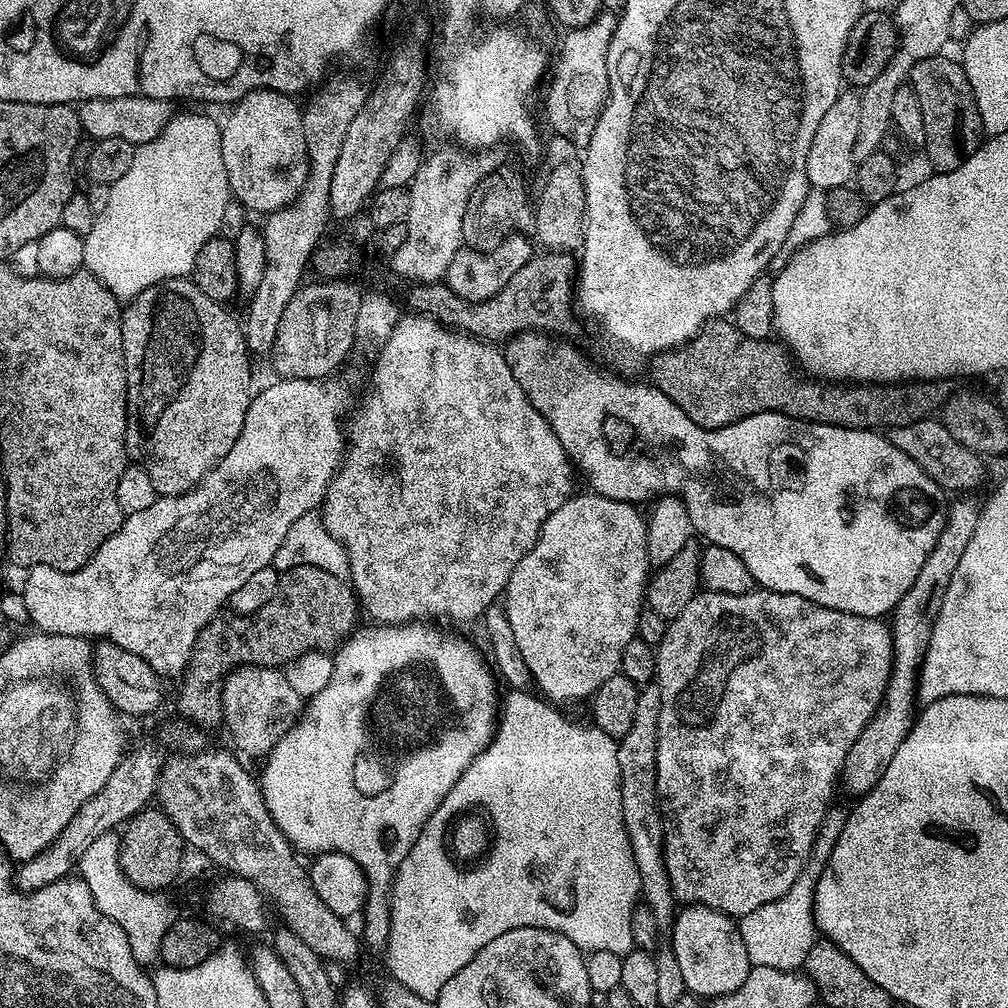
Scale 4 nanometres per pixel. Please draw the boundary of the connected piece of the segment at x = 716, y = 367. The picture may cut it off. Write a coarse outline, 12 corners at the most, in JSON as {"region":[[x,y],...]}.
{"region":[[728,318],[659,353],[651,383],[703,428],[781,412],[891,430],[942,380],[817,380]]}

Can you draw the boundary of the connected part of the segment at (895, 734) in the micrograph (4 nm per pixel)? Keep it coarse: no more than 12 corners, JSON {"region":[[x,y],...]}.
{"region":[[956,498],[890,613],[892,673],[850,746],[852,798],[882,778],[918,715],[918,670],[981,505]]}

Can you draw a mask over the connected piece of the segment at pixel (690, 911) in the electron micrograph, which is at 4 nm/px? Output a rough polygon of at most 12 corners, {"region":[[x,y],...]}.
{"region":[[675,913],[670,947],[684,987],[725,996],[754,966],[733,917]]}

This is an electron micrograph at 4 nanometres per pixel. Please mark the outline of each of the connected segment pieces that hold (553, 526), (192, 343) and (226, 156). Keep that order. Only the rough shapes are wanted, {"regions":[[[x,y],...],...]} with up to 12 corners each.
{"regions":[[[573,495],[502,597],[531,683],[587,701],[636,639],[628,501]],[[191,278],[120,317],[124,444],[197,488],[254,395],[241,321]],[[253,89],[221,125],[229,191],[267,214],[308,180],[303,109]]]}

